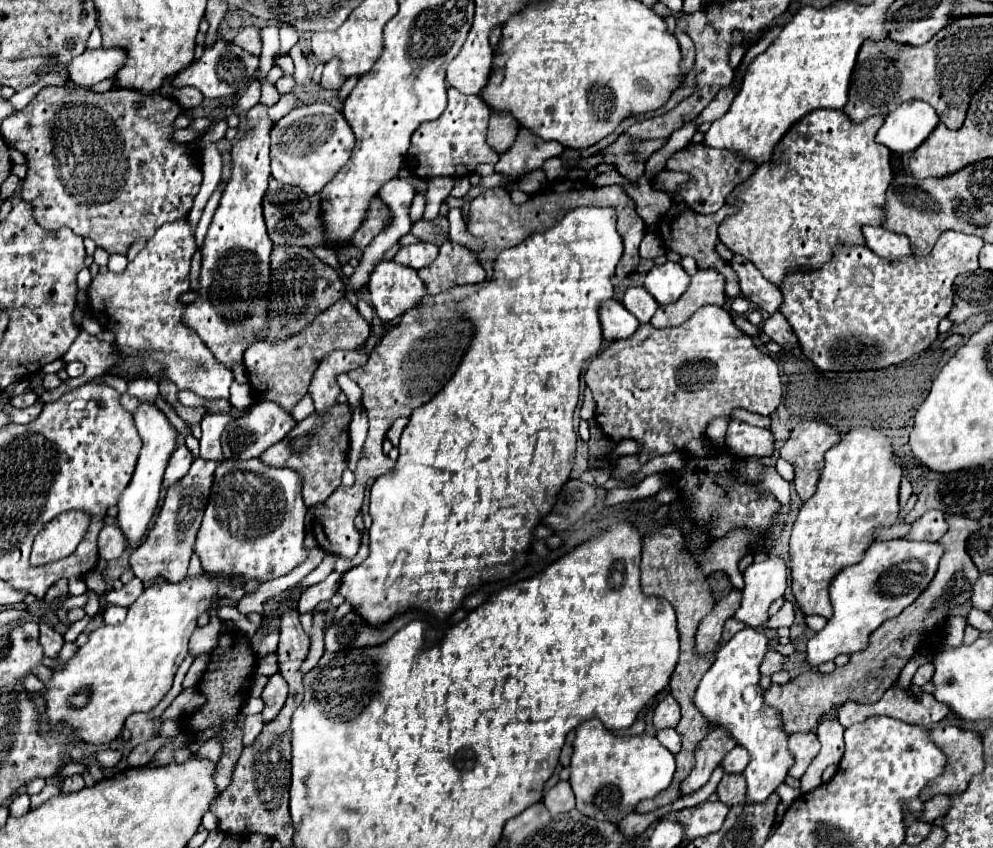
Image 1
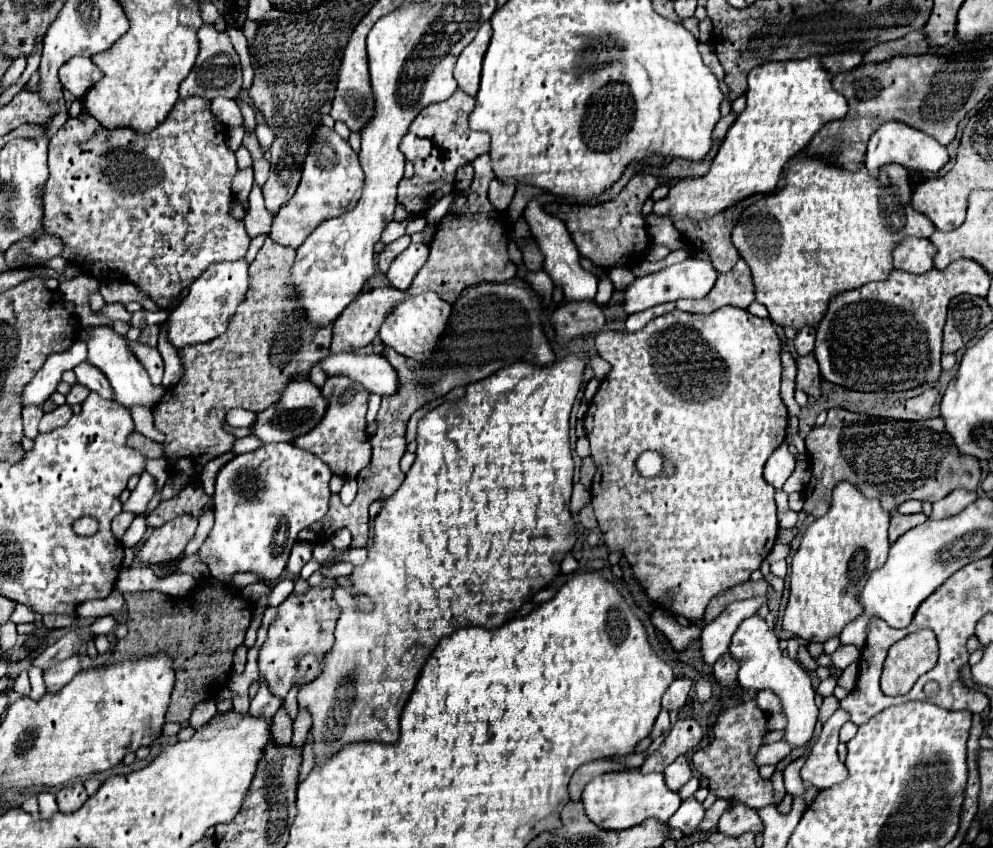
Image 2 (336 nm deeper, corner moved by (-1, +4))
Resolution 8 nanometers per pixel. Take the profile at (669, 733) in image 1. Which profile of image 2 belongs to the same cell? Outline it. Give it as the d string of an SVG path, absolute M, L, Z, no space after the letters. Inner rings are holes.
M678 757L670 767L666 767L664 771L664 779L666 779L666 785L672 789L672 791L680 791L682 785L688 783L688 779L692 777L692 771L690 771L690 763L686 761L686 757Z

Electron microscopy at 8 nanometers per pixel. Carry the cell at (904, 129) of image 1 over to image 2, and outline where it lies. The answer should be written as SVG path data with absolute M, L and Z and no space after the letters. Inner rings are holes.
M884 123L878 133L872 135L868 143L868 155L866 155L866 169L870 175L878 175L878 171L884 165L898 163L912 171L932 171L938 173L946 163L950 161L950 155L944 145L940 145L936 139L930 139L930 135L922 131L914 131L912 127L906 127L902 123Z

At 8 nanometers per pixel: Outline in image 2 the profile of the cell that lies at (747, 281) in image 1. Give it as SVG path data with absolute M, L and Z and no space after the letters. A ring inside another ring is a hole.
M808 327L808 329L798 331L798 335L796 335L796 339L794 339L794 347L796 347L798 355L804 357L804 355L812 353L812 351L814 351L814 341L816 341L816 331L814 331L814 329Z

